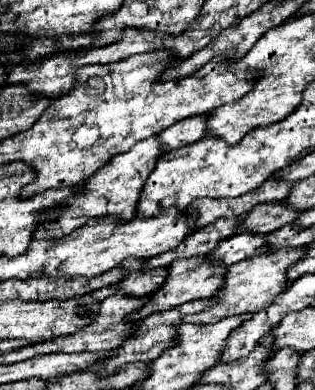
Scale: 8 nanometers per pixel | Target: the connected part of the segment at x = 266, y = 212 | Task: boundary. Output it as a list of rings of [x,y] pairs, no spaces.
[[[267,202],[267,204],[255,206],[247,214],[247,220],[237,230],[251,230],[255,234],[269,234],[269,232],[283,228],[285,224],[295,222],[297,216],[299,216],[299,210],[287,210],[287,206],[283,206],[283,202]]]

